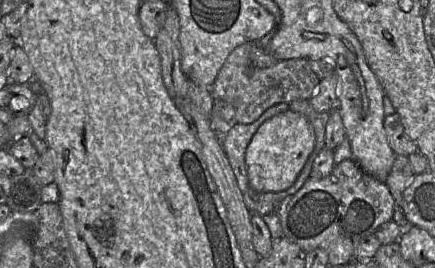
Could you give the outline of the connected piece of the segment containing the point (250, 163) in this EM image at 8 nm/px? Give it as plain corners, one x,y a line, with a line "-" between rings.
291,110
266,120
253,135
245,152
247,177
257,192
280,192
298,177
315,146
315,133
306,117

